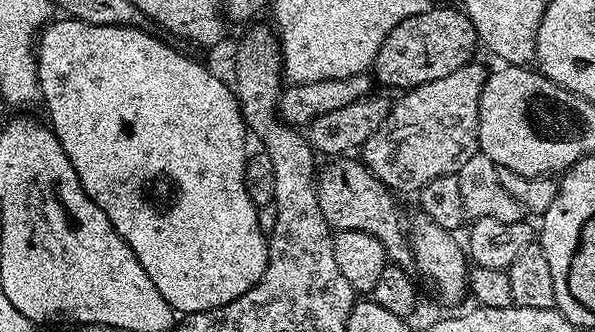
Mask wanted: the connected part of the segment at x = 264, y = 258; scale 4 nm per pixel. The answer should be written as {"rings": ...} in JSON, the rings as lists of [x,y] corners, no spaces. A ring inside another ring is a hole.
{"rings":[[[57,17],[40,32],[35,43],[38,85],[41,87],[43,107],[49,110],[48,122],[63,145],[63,153],[71,161],[87,197],[107,213],[107,221],[123,237],[123,241],[135,253],[143,273],[151,277],[151,285],[159,289],[163,301],[182,316],[194,315],[200,311],[210,311],[216,307],[235,301],[243,293],[250,291],[267,269],[269,244],[266,232],[257,220],[258,207],[251,201],[245,188],[245,135],[247,128],[241,115],[241,104],[237,102],[234,88],[224,83],[213,71],[208,71],[201,63],[188,59],[181,51],[176,51],[169,43],[148,35],[148,30],[139,27],[116,27],[115,25],[87,24],[79,19]]]}

